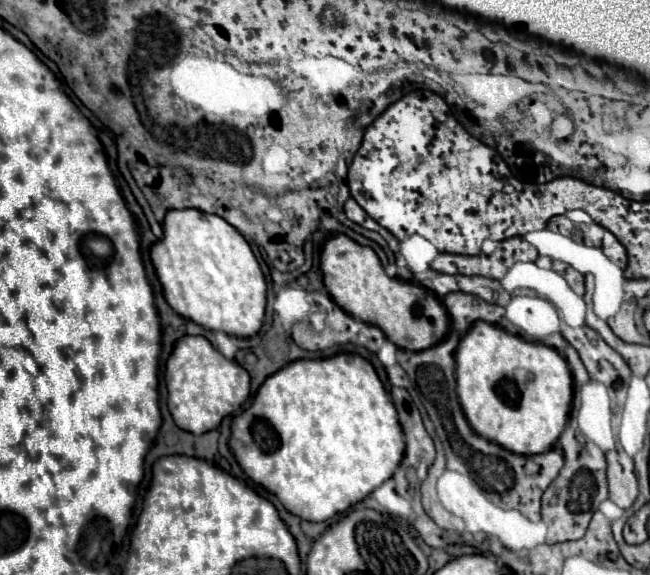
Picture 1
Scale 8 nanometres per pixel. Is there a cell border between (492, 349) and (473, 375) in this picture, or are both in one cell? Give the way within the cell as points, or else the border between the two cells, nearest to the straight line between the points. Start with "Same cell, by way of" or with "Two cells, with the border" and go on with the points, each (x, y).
Same cell, by way of (488, 365)

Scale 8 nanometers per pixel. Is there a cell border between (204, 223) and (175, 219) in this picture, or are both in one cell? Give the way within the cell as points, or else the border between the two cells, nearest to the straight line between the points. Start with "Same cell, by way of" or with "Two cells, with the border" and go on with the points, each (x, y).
Same cell, by way of (190, 222)

